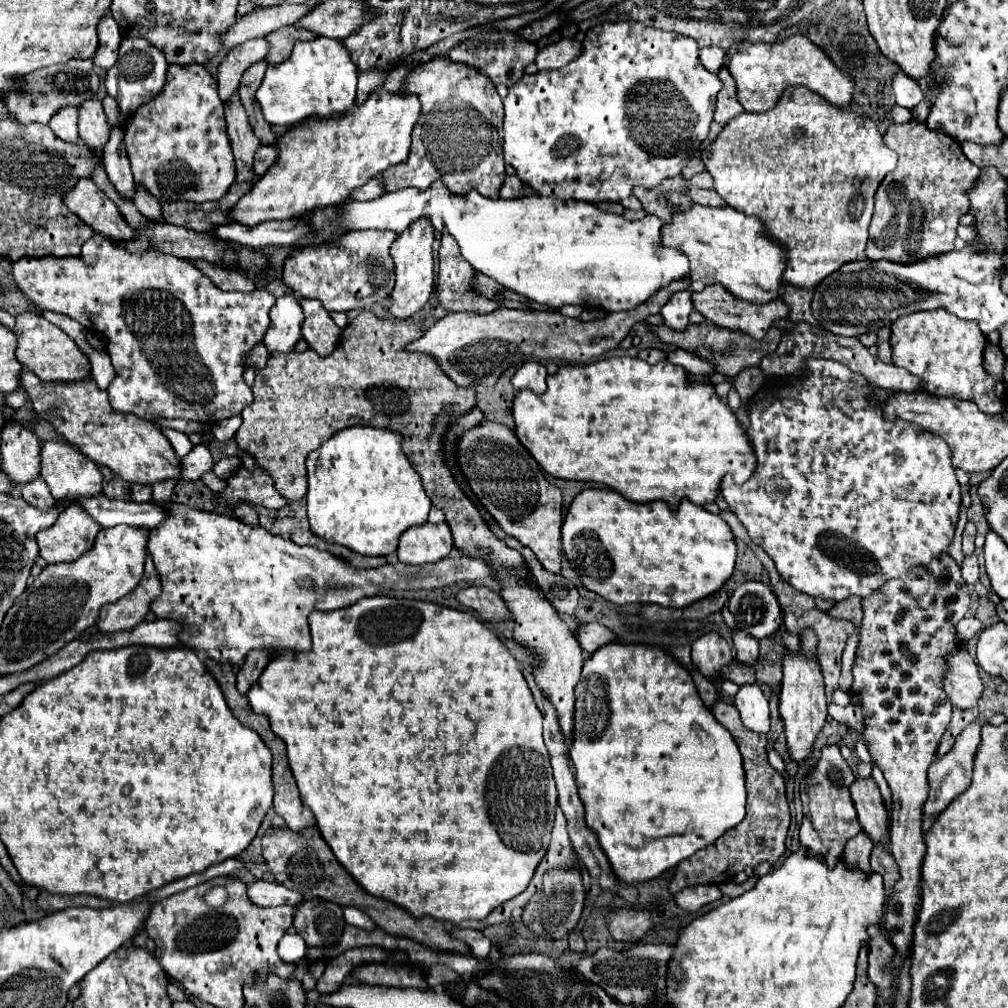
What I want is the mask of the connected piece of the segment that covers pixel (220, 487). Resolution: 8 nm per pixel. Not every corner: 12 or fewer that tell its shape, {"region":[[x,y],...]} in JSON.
{"region":[[214,471],[202,475],[202,481],[212,491],[224,491],[228,487],[226,479],[214,475]]}

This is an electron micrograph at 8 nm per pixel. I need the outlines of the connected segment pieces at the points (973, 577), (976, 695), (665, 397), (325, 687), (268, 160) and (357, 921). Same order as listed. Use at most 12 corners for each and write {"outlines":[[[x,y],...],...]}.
{"outlines":[[[976,555],[964,557],[962,577],[968,585],[978,581]],[[966,649],[948,655],[944,691],[954,707],[982,699],[978,665]],[[638,357],[516,395],[554,477],[714,503],[752,477],[712,385]],[[364,597],[248,691],[368,893],[452,923],[558,805],[518,661]],[[274,145],[256,151],[254,171],[262,177],[278,157]],[[344,909],[346,923],[354,927],[376,929],[376,923],[358,909]]]}

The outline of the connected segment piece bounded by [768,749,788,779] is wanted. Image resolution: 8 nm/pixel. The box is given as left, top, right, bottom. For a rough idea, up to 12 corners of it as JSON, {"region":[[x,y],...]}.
{"region":[[776,749],[768,751],[768,761],[788,779],[786,765]]}

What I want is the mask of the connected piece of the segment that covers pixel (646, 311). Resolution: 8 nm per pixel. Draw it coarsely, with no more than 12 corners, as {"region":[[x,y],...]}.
{"region":[[690,281],[600,321],[448,313],[410,345],[452,377],[590,363]]}

